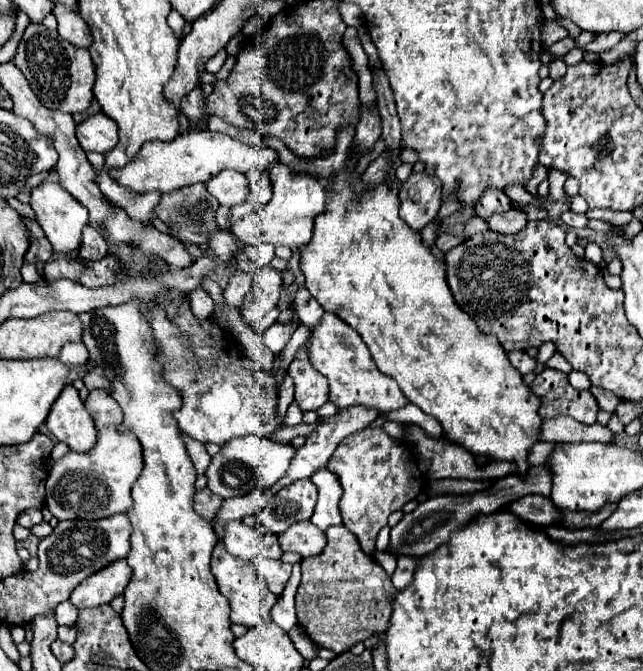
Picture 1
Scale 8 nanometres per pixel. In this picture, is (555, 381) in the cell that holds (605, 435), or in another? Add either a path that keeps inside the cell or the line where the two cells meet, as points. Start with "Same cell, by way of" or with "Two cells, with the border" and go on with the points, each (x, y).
Two cells, with the border (543, 418), (570, 416), (573, 417), (576, 421), (580, 421), (580, 423), (585, 423), (586, 425), (593, 425), (594, 423), (596, 423), (597, 420)

